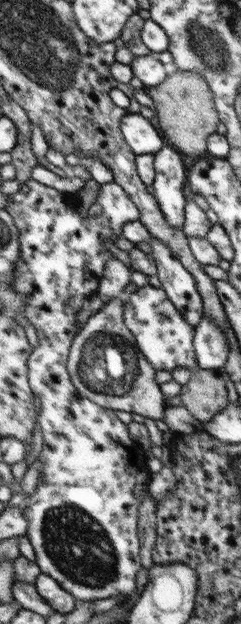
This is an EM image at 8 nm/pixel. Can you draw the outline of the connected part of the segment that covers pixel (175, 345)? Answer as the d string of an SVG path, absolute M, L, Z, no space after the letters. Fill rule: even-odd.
M152 282L126 294L123 317L124 324L135 337L137 347L153 369L169 372L177 367L192 371L199 369L196 351L193 351L193 324L189 324L180 310L171 305L171 299L158 283Z

